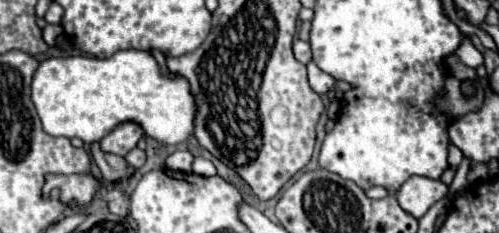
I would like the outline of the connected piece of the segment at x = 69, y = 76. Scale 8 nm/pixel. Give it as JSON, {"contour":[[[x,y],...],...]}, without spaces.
{"contour":[[[121,50],[105,60],[89,56],[49,58],[35,72],[31,90],[43,130],[51,136],[77,136],[85,144],[93,144],[125,122],[137,124],[143,134],[167,146],[193,136],[195,100],[189,80],[169,70],[161,74],[155,56],[145,50]]]}

